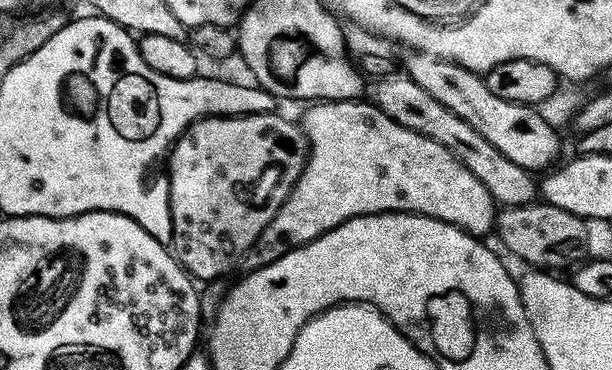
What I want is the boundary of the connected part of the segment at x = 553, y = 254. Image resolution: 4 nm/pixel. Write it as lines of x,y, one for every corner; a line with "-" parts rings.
545,202
531,204
514,204
504,206
496,213
495,235
500,235
500,240
520,260
525,260
525,265
535,266
540,270
560,270
563,264
575,265
583,261
586,256
585,244
587,242
587,226
583,216
576,216
570,210
559,209
558,206

